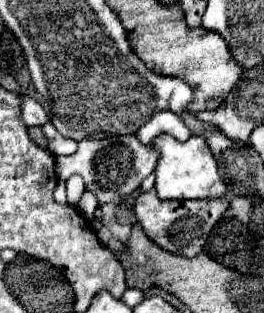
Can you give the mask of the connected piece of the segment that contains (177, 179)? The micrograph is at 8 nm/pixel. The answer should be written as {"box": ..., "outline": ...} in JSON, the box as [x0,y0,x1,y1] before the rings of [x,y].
{"box":[151,134,227,200],"outline":[[[161,134],[151,144],[159,150],[161,158],[157,162],[155,174],[155,190],[161,200],[205,200],[205,198],[223,198],[227,194],[227,186],[219,176],[217,160],[207,146],[207,142],[199,136],[191,136],[187,142],[177,142],[175,138]]]}

